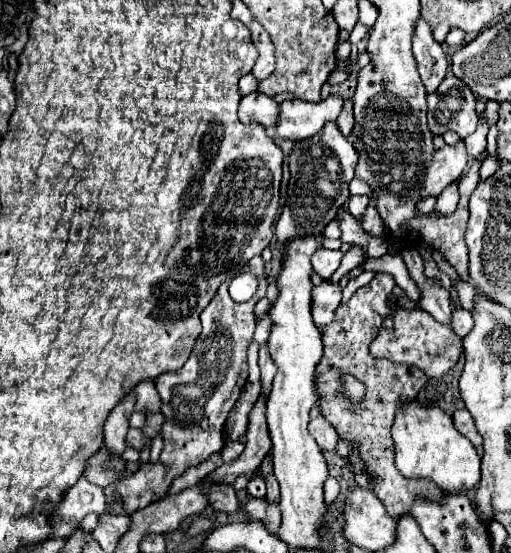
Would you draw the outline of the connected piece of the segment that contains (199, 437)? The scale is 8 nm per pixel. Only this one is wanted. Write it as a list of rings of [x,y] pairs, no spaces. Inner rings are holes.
[[[260,256],[248,262],[248,272],[258,278],[258,292],[248,302],[238,304],[230,298],[228,284],[224,282],[214,300],[202,312],[202,334],[198,336],[186,364],[176,372],[164,372],[156,378],[156,388],[162,398],[162,414],[166,418],[162,426],[164,450],[160,454],[160,462],[144,464],[134,476],[116,484],[116,490],[130,512],[166,496],[172,480],[184,474],[186,468],[202,464],[210,454],[224,448],[226,418],[240,398],[248,378],[246,352],[256,328],[254,306],[266,296],[268,286],[264,276],[264,260]]]

